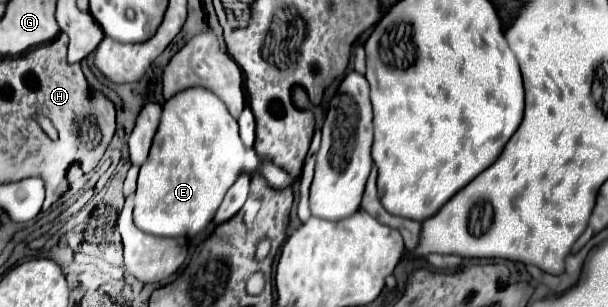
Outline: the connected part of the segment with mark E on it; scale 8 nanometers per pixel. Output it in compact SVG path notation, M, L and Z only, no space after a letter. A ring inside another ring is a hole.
M200 86L186 88L166 100L162 108L150 156L142 164L138 176L134 224L142 232L154 236L196 236L210 224L226 190L234 184L240 172L250 176L254 172L262 172L274 190L284 190L298 180L286 170L258 160L254 150L244 148L238 136L238 122L214 92ZM220 172L224 174L218 176Z

